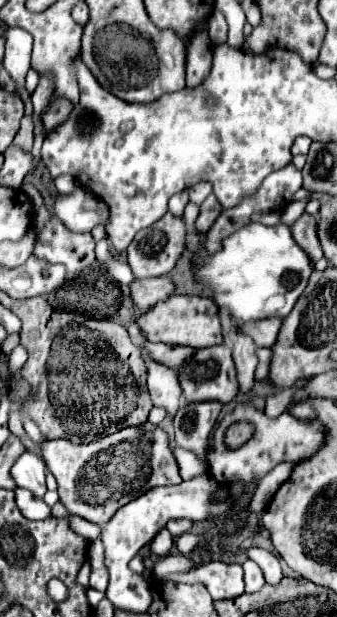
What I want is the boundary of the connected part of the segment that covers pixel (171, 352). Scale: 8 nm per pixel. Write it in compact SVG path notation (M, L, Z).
M143 342L141 348L159 364L167 364L167 366L181 366L195 350L193 348L185 348L185 346L169 346L169 344L151 344L151 342Z

